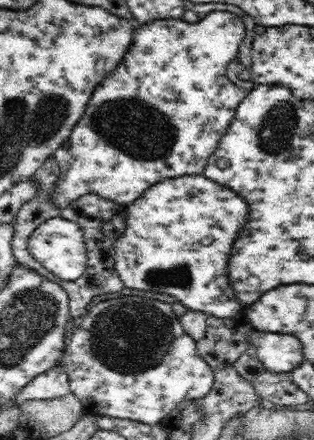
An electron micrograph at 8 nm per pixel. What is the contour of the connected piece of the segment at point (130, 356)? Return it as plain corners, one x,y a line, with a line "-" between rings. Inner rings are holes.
121,296
114,300
104,300
104,302
96,304
81,318
81,323
79,323
74,334
72,334
70,344
65,348
61,362
64,365
64,371
68,373
70,390
82,402
84,413
116,419
128,419
144,424
160,423
162,419
169,416
170,412
176,409
178,404
204,398
210,392
214,382
214,371
212,367
198,353
197,342
184,331
181,320
174,314
172,306
166,304
166,302
160,302
160,300
152,300
152,298
142,298
140,296

